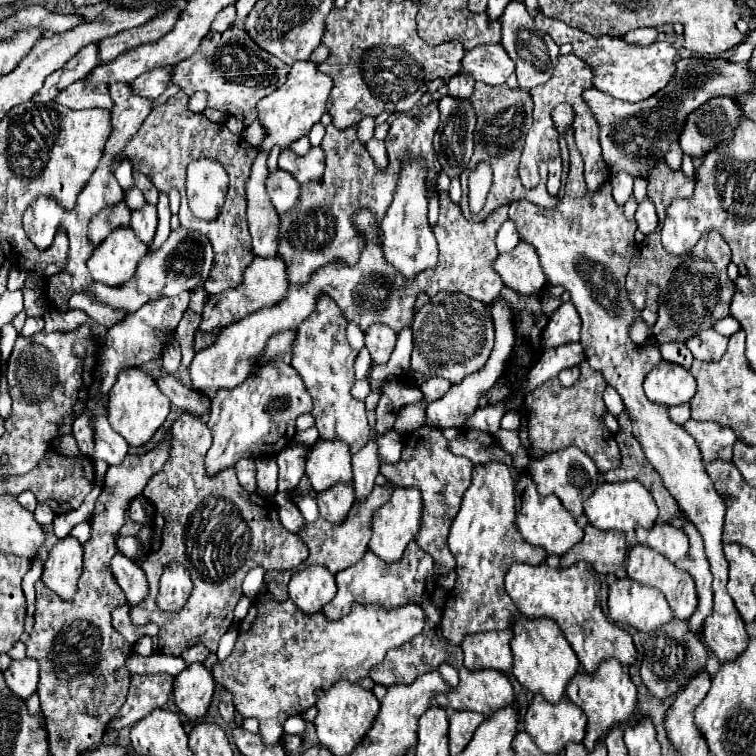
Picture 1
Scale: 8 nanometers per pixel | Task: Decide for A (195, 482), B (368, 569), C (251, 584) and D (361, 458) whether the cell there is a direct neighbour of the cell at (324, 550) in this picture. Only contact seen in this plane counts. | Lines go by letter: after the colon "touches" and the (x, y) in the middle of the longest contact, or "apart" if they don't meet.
A: touches (307, 548)
B: touches (353, 563)
C: apart
D: touches (368, 495)

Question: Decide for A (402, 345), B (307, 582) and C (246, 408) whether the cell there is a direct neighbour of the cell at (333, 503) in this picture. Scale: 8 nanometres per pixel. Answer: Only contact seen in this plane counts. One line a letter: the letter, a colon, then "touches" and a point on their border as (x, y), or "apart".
A: apart
B: apart
C: apart

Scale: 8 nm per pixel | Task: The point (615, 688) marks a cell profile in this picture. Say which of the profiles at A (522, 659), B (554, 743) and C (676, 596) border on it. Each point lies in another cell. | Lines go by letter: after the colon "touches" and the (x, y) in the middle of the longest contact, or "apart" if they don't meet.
A: touches (570, 682)
B: touches (584, 715)
C: apart

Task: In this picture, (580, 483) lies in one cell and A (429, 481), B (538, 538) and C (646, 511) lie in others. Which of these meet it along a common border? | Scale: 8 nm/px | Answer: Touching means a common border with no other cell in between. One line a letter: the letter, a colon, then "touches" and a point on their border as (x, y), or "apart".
A: apart
B: touches (550, 494)
C: touches (589, 497)

